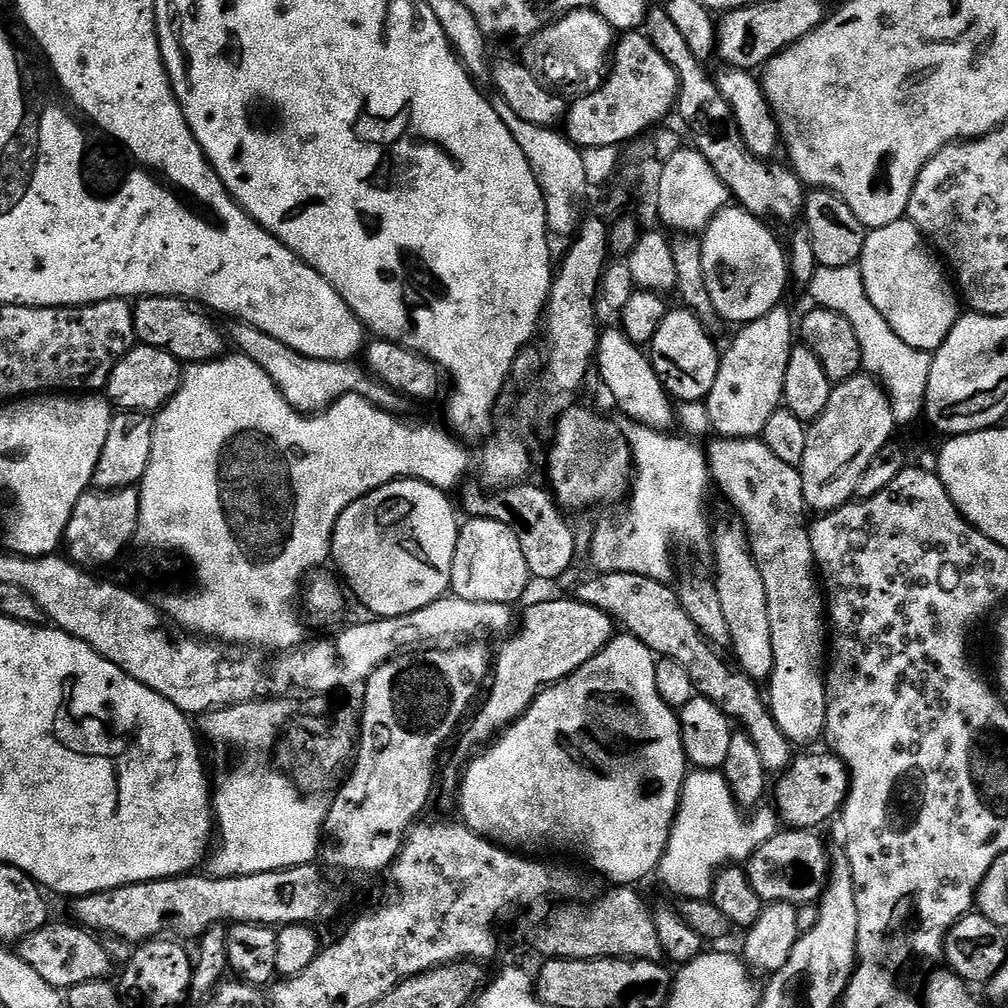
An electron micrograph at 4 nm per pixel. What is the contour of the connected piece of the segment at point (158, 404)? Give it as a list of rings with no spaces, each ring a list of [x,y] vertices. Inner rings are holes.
[[[137,343],[125,356],[116,361],[108,379],[106,396],[117,409],[125,412],[159,413],[174,398],[184,379],[181,361],[175,360],[166,350],[158,350],[149,344]]]

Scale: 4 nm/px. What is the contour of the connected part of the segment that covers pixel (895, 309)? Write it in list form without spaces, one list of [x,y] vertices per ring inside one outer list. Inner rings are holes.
[[[905,218],[868,232],[858,267],[870,302],[890,322],[894,334],[906,346],[935,353],[960,319],[962,300],[949,273],[944,273],[945,265],[940,265],[932,254],[933,249],[922,239],[919,229]]]

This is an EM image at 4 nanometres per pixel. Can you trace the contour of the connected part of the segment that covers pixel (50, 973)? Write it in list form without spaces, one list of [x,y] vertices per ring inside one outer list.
[[[49,922],[42,926],[34,934],[30,934],[25,940],[19,941],[18,951],[21,958],[30,966],[34,966],[35,972],[50,986],[61,990],[73,988],[75,984],[90,982],[91,980],[105,979],[112,968],[112,960],[108,952],[99,944],[97,937],[87,928],[81,928],[75,923],[56,924]]]

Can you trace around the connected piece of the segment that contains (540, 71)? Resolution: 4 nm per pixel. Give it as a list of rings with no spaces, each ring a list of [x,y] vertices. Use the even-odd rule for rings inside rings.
[[[591,7],[576,8],[572,12],[555,20],[553,24],[547,24],[537,36],[527,41],[522,55],[522,63],[535,74],[536,77],[552,91],[560,93],[565,98],[585,96],[603,86],[606,79],[606,69],[610,64],[610,57],[614,52],[614,29]]]

